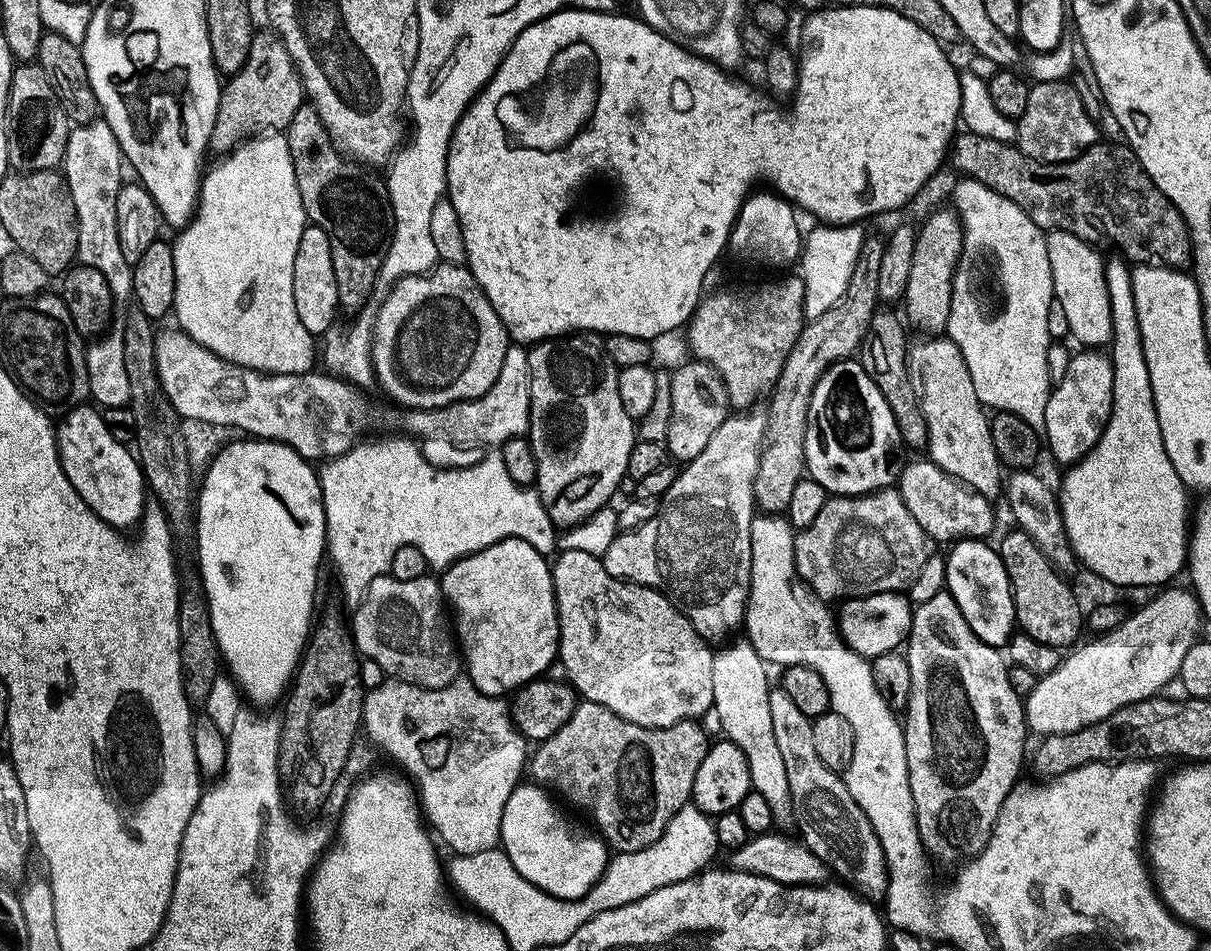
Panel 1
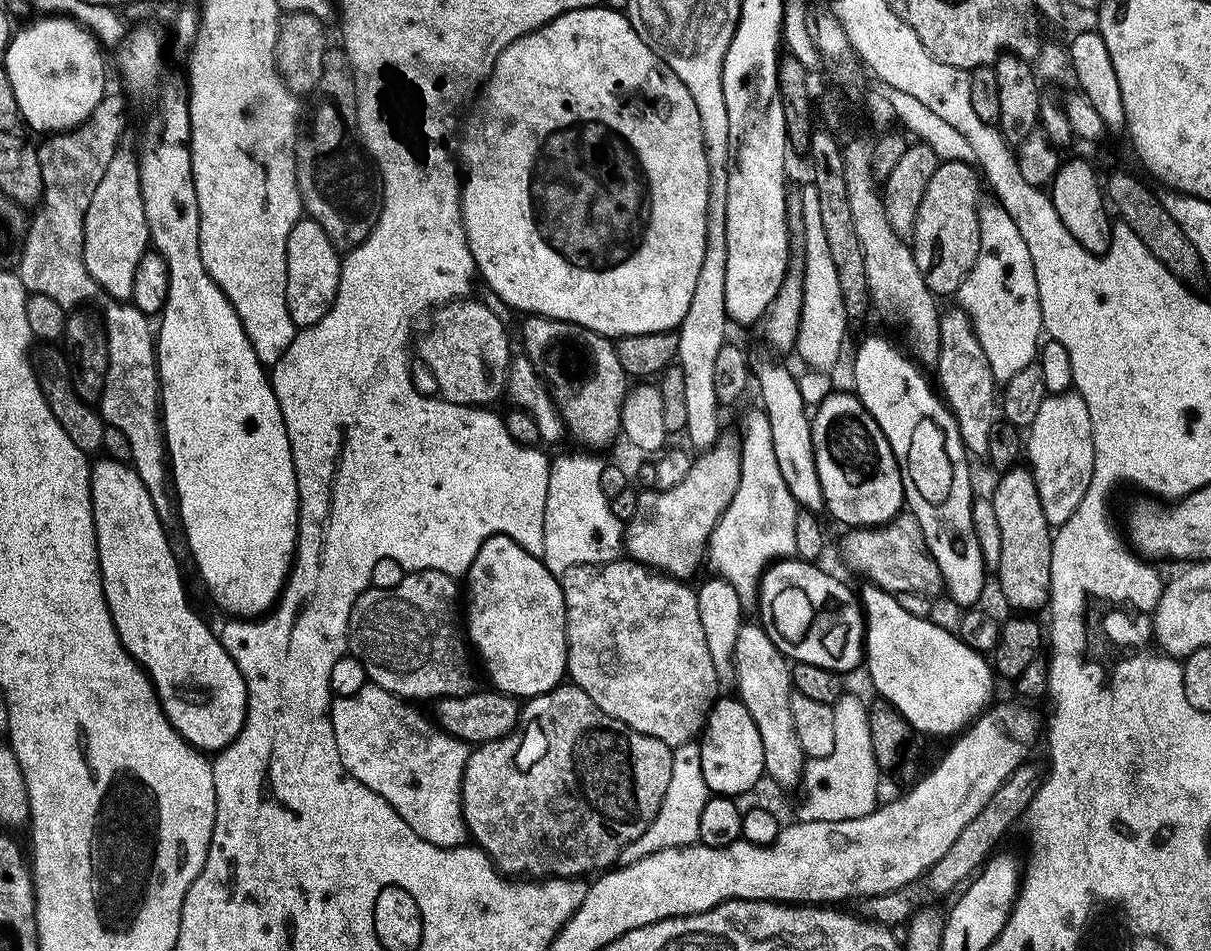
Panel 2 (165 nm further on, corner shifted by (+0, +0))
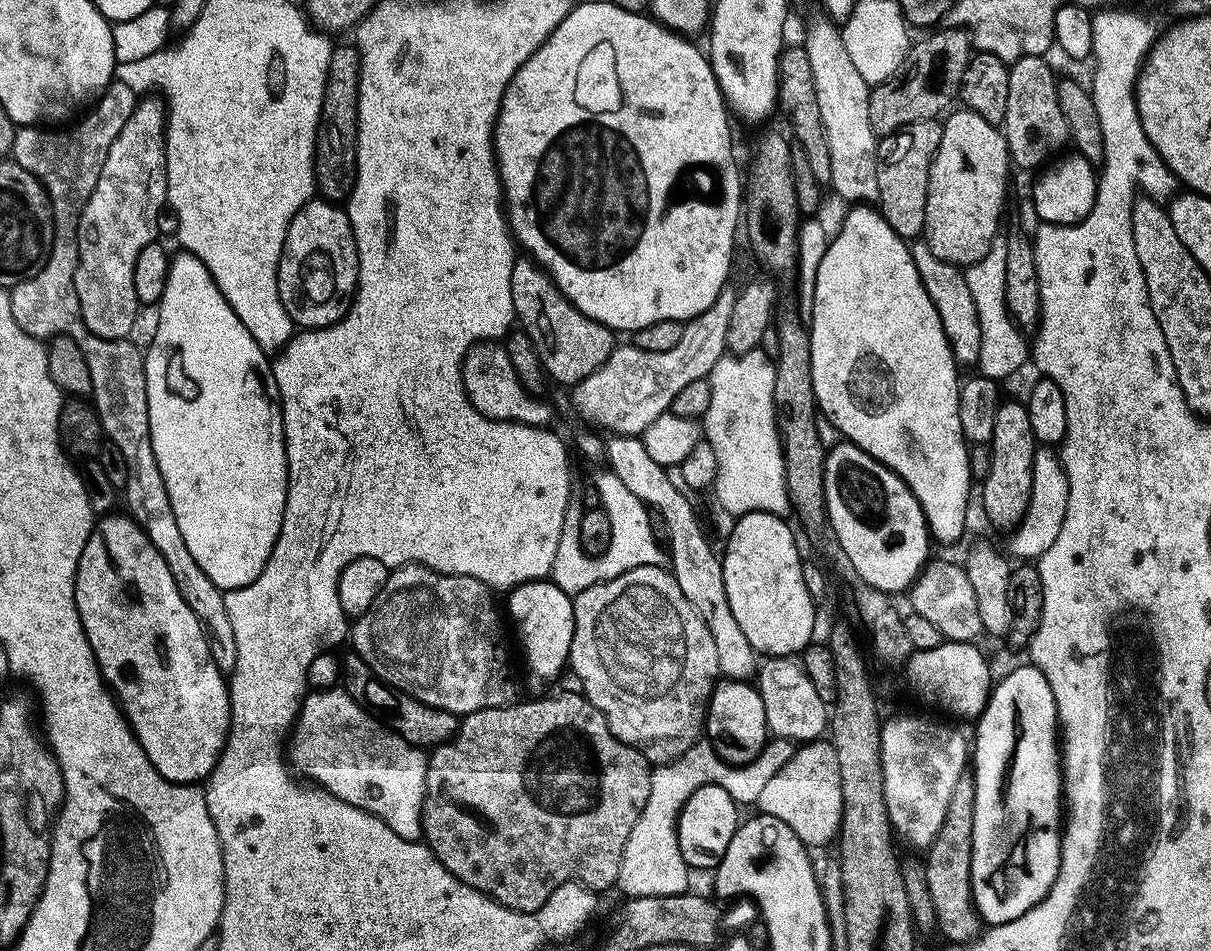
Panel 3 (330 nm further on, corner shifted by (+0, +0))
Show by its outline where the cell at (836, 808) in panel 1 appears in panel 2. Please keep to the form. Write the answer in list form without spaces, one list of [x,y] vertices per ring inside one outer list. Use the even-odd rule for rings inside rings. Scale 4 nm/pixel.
[[[745,623],[738,634],[734,683],[738,698],[750,710],[758,734],[762,734],[764,770],[776,784],[784,788],[800,788],[802,773],[806,768],[806,757],[794,734],[794,714],[792,713],[792,664],[782,655],[778,646],[770,642],[766,630],[759,623]]]

